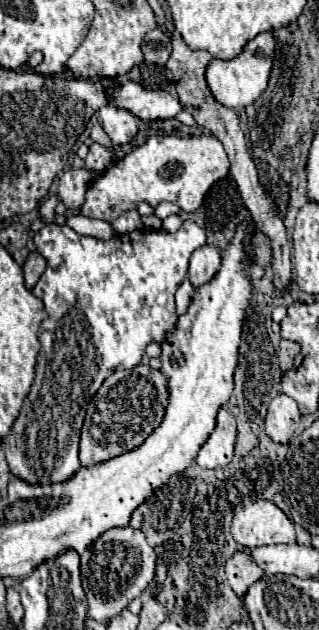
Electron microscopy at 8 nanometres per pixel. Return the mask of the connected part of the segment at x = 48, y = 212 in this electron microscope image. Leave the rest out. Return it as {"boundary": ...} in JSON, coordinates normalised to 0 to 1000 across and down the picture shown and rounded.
{"boundary":[[[150,313],[125,325],[125,348],[132,348],[132,354],[169,354],[176,351],[176,338],[169,338],[176,322],[182,322],[182,313]]]}

